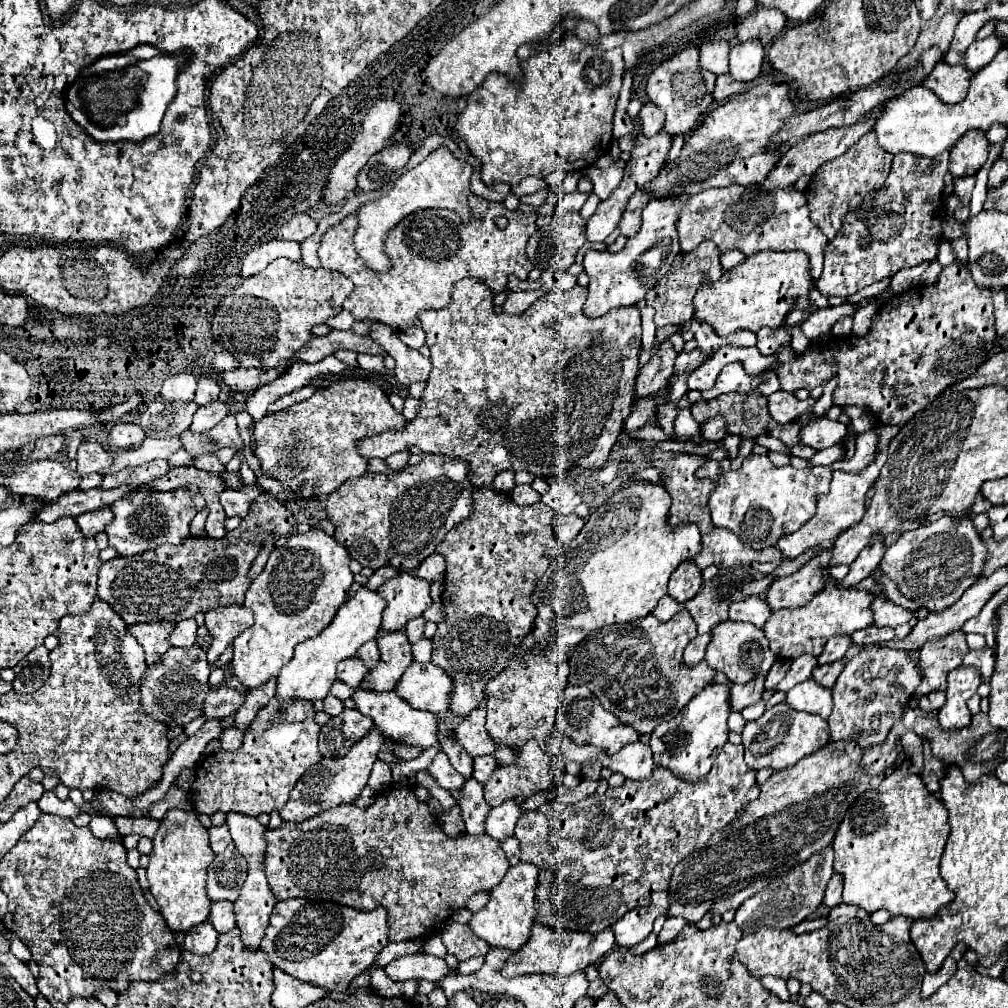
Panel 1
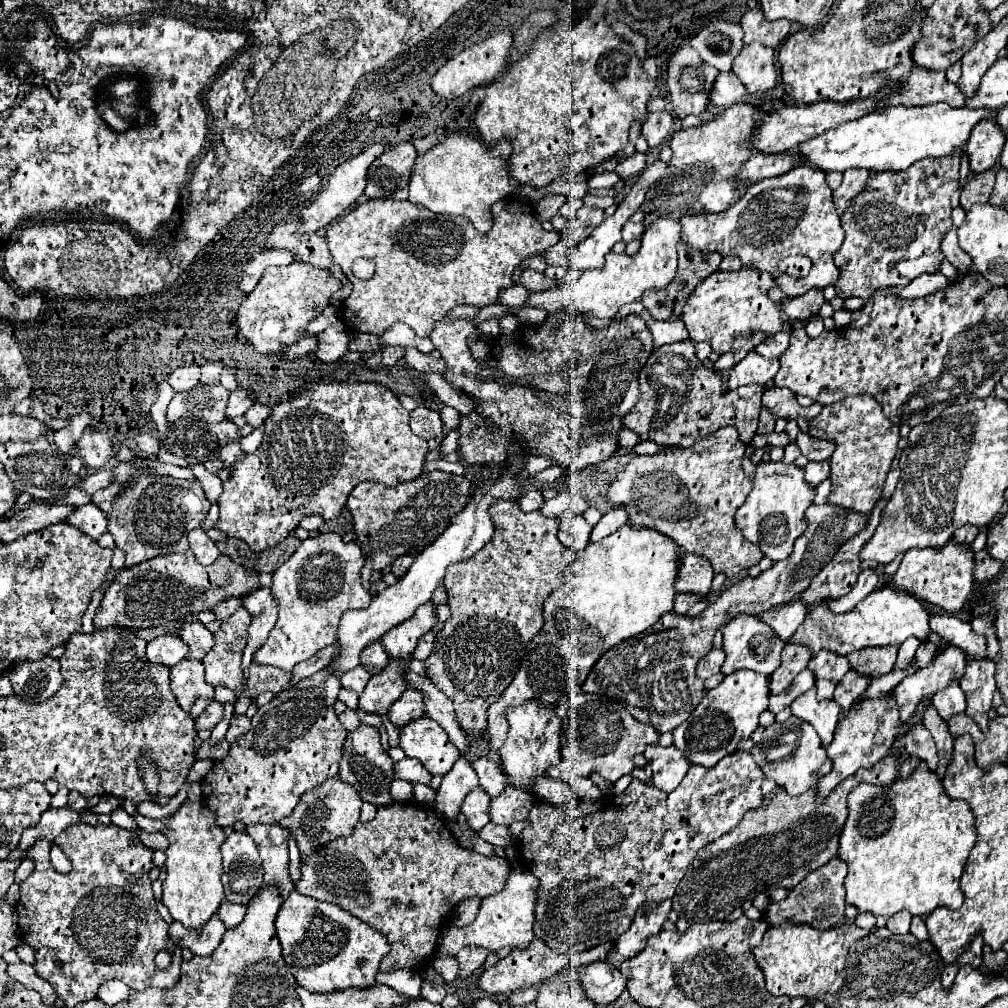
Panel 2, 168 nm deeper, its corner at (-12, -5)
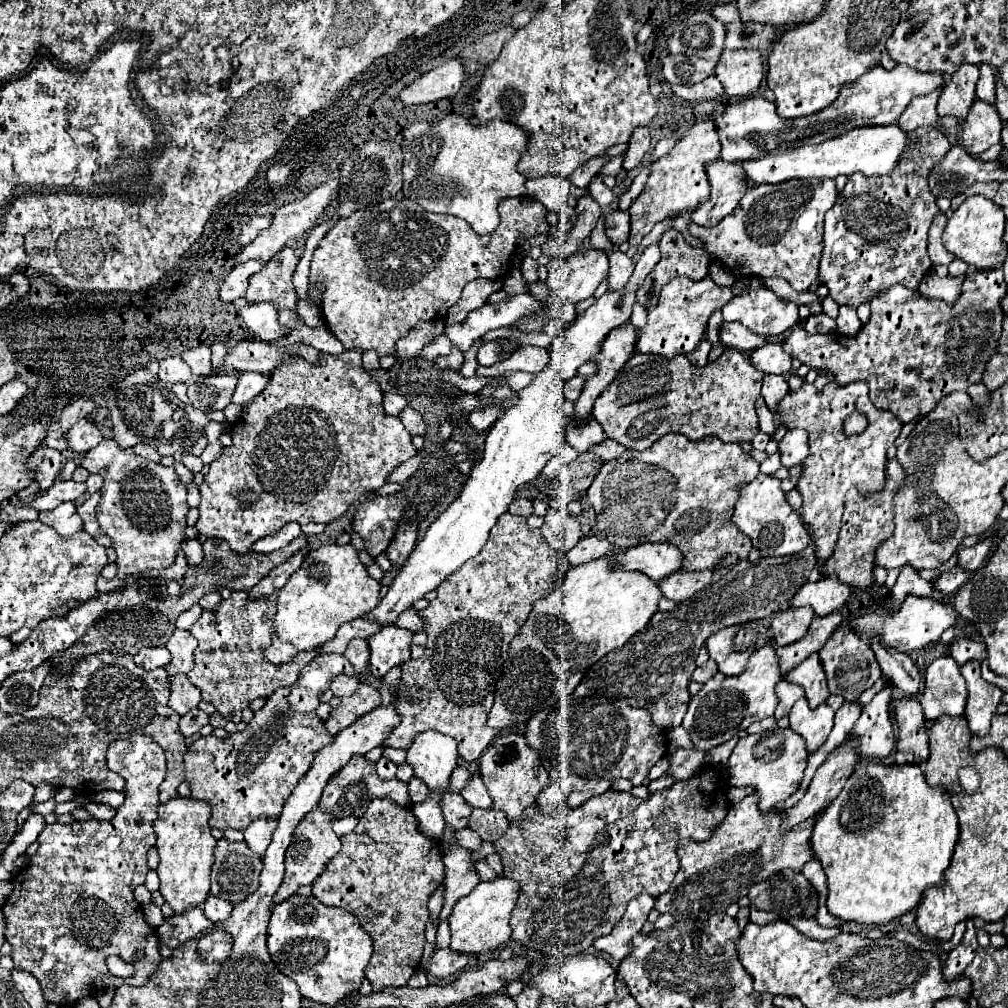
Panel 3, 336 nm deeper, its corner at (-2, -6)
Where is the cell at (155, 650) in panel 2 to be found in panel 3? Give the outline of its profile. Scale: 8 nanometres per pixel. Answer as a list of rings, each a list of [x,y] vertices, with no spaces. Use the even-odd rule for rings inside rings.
[[[158,646],[158,648],[142,648],[136,656],[134,662],[146,670],[154,670],[158,666],[166,666],[170,662],[170,652],[166,652],[166,648]]]

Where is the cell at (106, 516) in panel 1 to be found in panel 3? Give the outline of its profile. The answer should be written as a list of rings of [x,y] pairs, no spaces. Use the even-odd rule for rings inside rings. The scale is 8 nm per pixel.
[[[64,502],[56,506],[54,510],[40,512],[40,522],[52,526],[60,536],[74,536],[76,532],[82,532],[82,518],[76,512],[74,502]]]

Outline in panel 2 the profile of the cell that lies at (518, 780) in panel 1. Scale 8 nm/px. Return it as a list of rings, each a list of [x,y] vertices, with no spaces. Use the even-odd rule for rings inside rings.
[[[508,785],[504,793],[490,801],[488,815],[494,825],[512,825],[516,821],[526,821],[532,805],[534,797],[530,793]]]

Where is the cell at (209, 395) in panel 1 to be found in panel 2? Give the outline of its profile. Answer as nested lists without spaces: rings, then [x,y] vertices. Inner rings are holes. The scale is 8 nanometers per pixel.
[[[212,361],[200,367],[200,383],[204,385],[218,385],[220,383],[220,371],[222,371],[222,363],[220,361]]]

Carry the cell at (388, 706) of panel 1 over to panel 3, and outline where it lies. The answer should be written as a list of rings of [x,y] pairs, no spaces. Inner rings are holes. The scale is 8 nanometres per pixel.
[[[434,730],[416,734],[406,756],[406,762],[414,768],[414,776],[424,780],[430,790],[446,786],[456,760],[458,750],[454,738]]]

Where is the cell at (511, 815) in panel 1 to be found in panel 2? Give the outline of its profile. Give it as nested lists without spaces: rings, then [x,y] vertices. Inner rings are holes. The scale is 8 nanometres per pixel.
[[[488,823],[484,829],[478,831],[478,835],[488,841],[490,845],[500,845],[500,847],[506,847],[508,845],[508,829],[504,825],[494,825],[494,823]]]

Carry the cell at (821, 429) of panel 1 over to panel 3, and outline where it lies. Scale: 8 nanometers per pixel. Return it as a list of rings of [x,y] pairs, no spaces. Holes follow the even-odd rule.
[[[790,428],[786,432],[786,436],[780,440],[778,450],[782,454],[782,464],[786,468],[802,464],[806,460],[806,456],[810,454],[806,432],[802,428]]]

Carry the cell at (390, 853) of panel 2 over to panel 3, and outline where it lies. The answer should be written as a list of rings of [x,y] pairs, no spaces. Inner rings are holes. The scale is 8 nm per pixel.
[[[376,798],[370,802],[368,810],[362,814],[354,832],[340,838],[340,852],[328,862],[324,872],[312,884],[312,896],[326,906],[344,908],[354,914],[362,928],[374,940],[374,954],[366,966],[366,978],[372,982],[374,990],[386,986],[406,986],[408,978],[418,970],[422,950],[426,944],[424,928],[428,922],[428,898],[444,882],[444,860],[438,842],[430,840],[418,830],[412,808],[394,804],[388,798]]]

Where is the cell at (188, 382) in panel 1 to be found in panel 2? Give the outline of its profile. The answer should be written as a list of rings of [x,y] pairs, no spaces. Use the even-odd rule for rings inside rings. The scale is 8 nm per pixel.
[[[188,365],[174,369],[168,381],[174,387],[174,391],[188,391],[198,383],[198,377],[200,377],[200,369],[196,365]]]

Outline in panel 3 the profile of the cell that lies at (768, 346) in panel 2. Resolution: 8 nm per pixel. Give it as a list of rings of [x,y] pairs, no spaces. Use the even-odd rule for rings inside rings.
[[[724,322],[722,330],[720,330],[720,340],[728,348],[734,348],[740,352],[750,352],[756,348],[762,348],[768,342],[766,336],[754,334],[754,332],[746,330],[744,326],[738,326],[738,322]]]

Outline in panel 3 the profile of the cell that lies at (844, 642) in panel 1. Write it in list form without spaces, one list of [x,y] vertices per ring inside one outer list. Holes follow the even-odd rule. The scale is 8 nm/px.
[[[816,652],[810,654],[810,658],[806,658],[800,666],[790,670],[790,674],[786,674],[786,680],[800,684],[806,690],[806,698],[812,708],[826,702],[830,696],[826,686],[826,674],[822,670],[822,662]]]

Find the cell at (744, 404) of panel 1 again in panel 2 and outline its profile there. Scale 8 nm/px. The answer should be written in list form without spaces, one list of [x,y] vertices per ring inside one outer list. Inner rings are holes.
[[[762,409],[760,413],[760,427],[758,427],[758,433],[764,435],[764,433],[772,433],[774,431],[774,415],[766,409]]]

